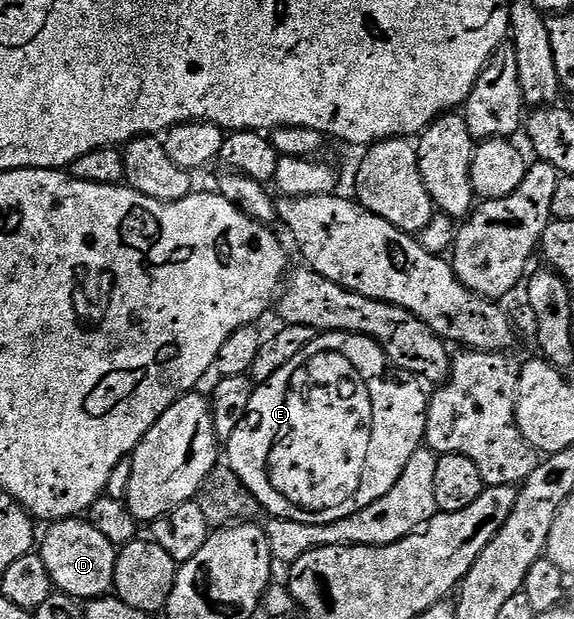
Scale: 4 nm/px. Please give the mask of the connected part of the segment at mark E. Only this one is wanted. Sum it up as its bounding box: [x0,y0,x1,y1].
[226,333,430,525]

